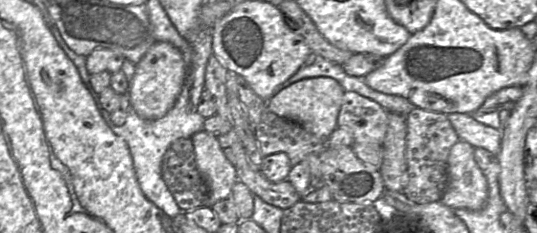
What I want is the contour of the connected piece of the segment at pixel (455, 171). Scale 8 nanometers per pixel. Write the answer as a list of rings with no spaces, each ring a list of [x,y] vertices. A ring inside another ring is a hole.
[[[459,139],[448,156],[449,181],[440,202],[453,210],[481,209],[488,197],[487,180],[474,159],[474,147]]]

